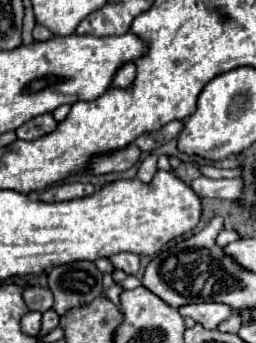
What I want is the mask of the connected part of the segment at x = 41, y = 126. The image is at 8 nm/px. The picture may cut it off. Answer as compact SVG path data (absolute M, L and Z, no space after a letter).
M44 113L36 119L26 121L22 127L18 127L16 135L18 135L18 139L24 139L24 141L36 141L36 139L52 133L56 127L58 127L58 123L54 121L52 113Z

